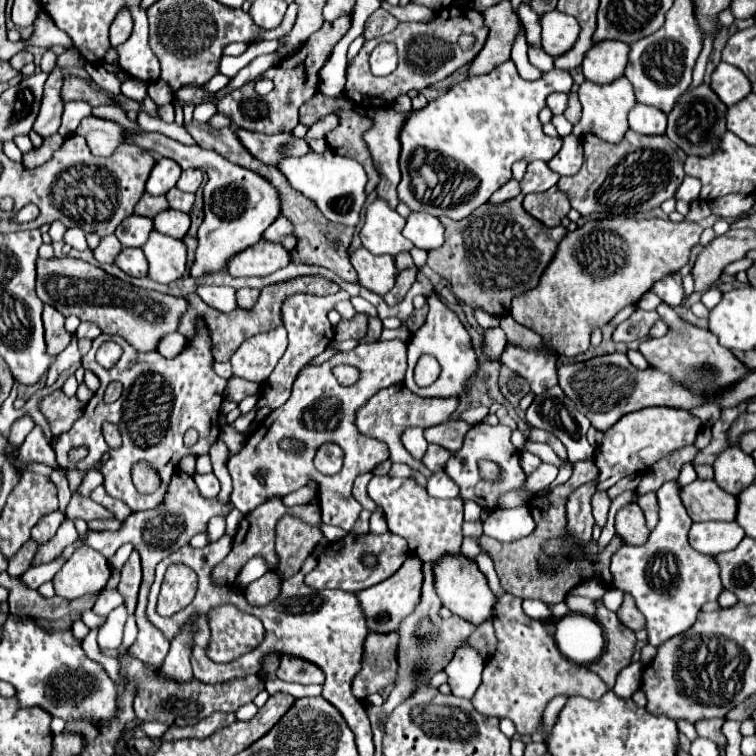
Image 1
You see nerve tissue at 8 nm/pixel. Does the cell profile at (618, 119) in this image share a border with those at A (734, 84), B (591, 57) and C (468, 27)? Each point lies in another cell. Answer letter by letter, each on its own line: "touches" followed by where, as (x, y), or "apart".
A: apart
B: touches (604, 84)
C: apart

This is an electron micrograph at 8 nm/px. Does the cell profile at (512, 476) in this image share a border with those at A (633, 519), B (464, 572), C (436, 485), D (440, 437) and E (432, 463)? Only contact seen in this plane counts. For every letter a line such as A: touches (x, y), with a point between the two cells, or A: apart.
A: apart
B: apart
C: touches (452, 481)
D: touches (462, 442)
E: touches (446, 462)

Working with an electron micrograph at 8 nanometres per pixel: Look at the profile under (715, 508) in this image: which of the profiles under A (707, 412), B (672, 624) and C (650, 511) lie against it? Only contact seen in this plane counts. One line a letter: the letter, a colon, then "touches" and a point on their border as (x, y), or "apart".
A: apart
B: touches (684, 506)
C: apart

